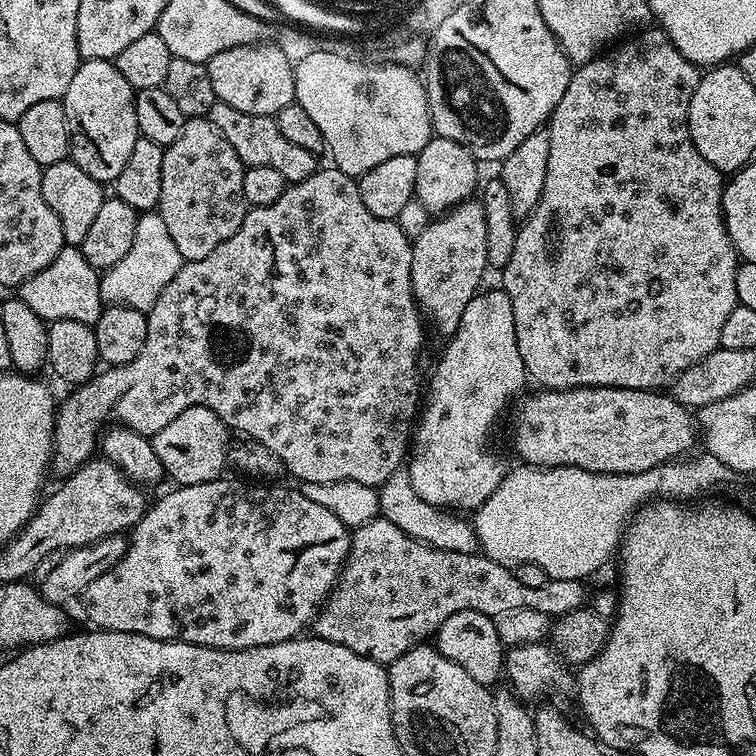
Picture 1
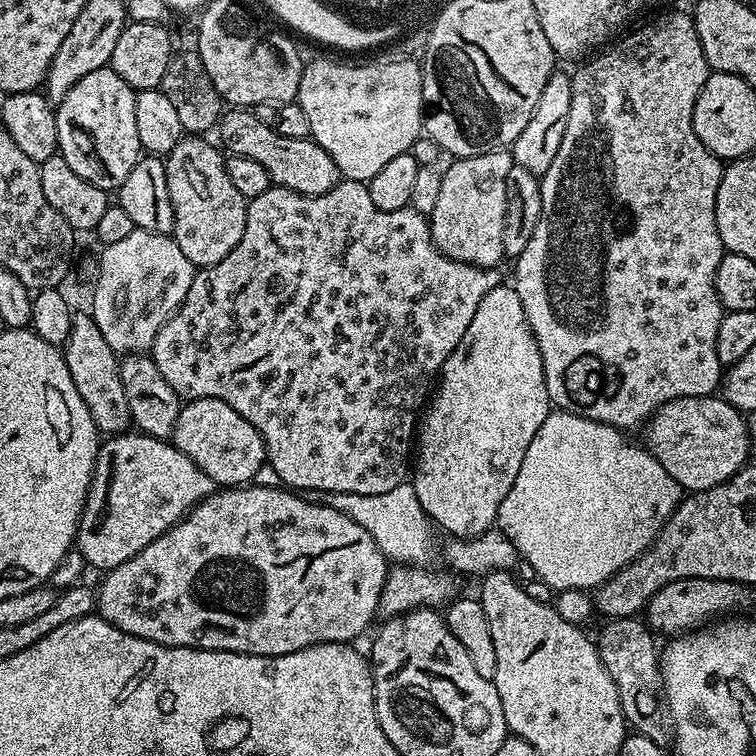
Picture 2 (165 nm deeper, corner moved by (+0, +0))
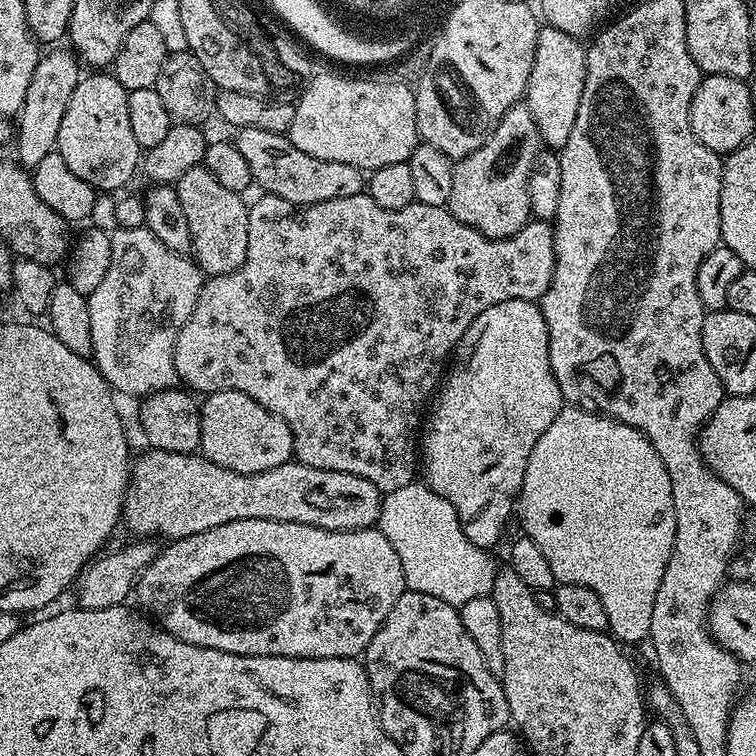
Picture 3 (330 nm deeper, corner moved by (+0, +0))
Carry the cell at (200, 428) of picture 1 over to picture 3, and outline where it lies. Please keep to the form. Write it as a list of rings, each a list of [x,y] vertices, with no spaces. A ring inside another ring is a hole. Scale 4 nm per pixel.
[[[238,390],[209,392],[200,404],[199,455],[238,474],[274,470],[293,459],[290,426],[278,414],[266,410],[250,394]]]

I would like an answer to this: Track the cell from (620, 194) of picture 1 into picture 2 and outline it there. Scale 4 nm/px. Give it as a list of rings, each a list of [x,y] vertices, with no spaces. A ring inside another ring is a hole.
[[[668,12],[642,25],[625,40],[619,40],[581,63],[577,67],[581,68],[571,73],[570,118],[566,118],[566,134],[562,134],[562,146],[558,146],[558,155],[554,157],[550,170],[546,170],[546,174],[540,177],[542,214],[538,218],[538,226],[534,226],[534,235],[530,237],[526,250],[515,257],[514,287],[522,301],[522,310],[526,310],[526,322],[542,354],[549,401],[559,411],[573,412],[582,418],[596,420],[599,424],[629,430],[639,424],[640,427],[647,425],[653,414],[666,402],[687,396],[711,396],[721,387],[718,326],[726,309],[720,305],[714,274],[726,251],[716,225],[716,199],[724,168],[720,157],[700,141],[698,134],[694,134],[694,106],[710,75],[706,54],[702,54],[702,42],[698,38],[695,19],[689,13],[687,16],[684,12]]]

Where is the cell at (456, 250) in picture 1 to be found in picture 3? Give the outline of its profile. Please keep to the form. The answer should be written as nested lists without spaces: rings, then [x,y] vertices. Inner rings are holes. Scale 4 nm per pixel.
[[[527,103],[517,104],[502,117],[496,128],[470,154],[459,157],[452,165],[454,182],[450,190],[447,209],[458,222],[478,230],[491,240],[513,236],[530,223],[532,211],[528,197],[530,162],[541,151],[542,141],[538,126],[530,114]]]

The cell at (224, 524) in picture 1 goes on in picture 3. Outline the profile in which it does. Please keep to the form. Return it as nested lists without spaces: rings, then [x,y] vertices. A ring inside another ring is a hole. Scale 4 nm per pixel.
[[[239,520],[238,522],[226,522],[222,526],[214,526],[214,530],[206,530],[202,534],[190,534],[181,540],[171,541],[167,545],[168,549],[157,551],[154,562],[150,562],[150,566],[146,566],[146,570],[140,575],[136,581],[134,589],[134,600],[141,604],[139,607],[159,627],[169,632],[174,638],[178,638],[182,642],[190,642],[194,646],[202,646],[203,648],[213,648],[214,650],[222,650],[230,654],[238,654],[239,656],[293,656],[294,658],[310,658],[317,660],[318,658],[356,658],[359,657],[368,648],[370,638],[374,638],[374,634],[378,634],[378,630],[382,626],[382,622],[386,622],[386,614],[390,614],[390,610],[394,610],[394,602],[398,602],[398,598],[406,590],[404,583],[404,575],[402,574],[402,562],[398,562],[398,554],[394,554],[394,546],[390,546],[390,542],[379,530],[379,527],[359,528],[353,532],[335,532],[334,530],[326,530],[325,528],[315,528],[314,526],[306,526],[298,522],[278,522],[277,520]]]

